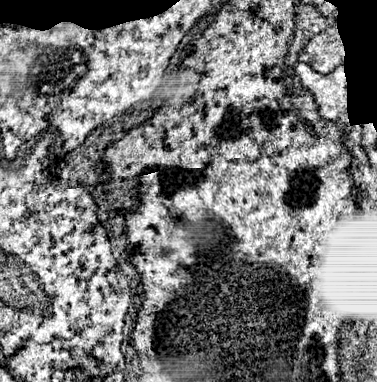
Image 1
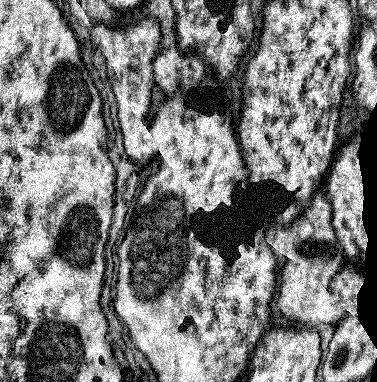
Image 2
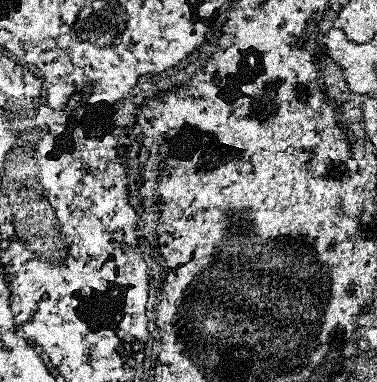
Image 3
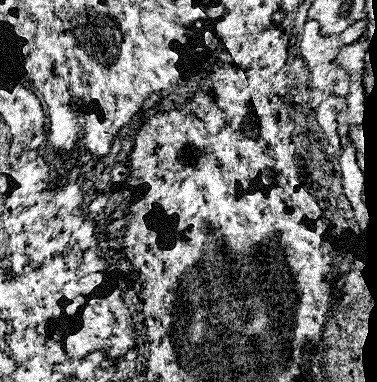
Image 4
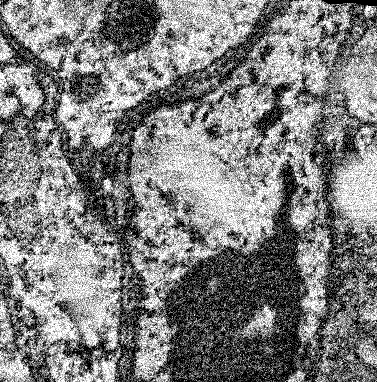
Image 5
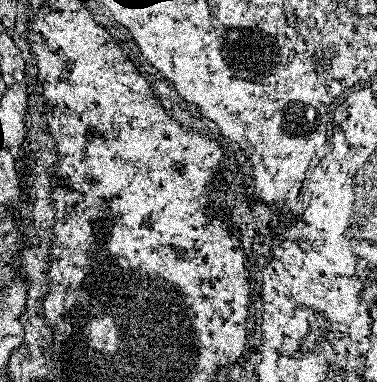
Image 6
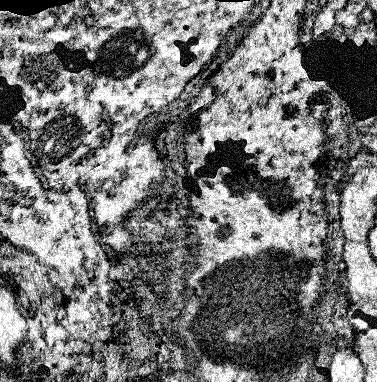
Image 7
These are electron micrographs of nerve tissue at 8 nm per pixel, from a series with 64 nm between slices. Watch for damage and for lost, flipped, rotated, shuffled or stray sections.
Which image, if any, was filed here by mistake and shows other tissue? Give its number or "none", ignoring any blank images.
2

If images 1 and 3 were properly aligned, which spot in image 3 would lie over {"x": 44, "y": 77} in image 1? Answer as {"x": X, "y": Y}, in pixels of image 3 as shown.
{"x": 85, "y": 28}

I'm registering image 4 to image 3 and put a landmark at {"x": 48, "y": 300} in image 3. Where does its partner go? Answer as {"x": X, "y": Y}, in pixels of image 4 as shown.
{"x": 17, "y": 333}

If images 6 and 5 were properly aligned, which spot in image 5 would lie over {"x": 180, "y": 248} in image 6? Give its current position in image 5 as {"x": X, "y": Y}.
{"x": 201, "y": 230}

